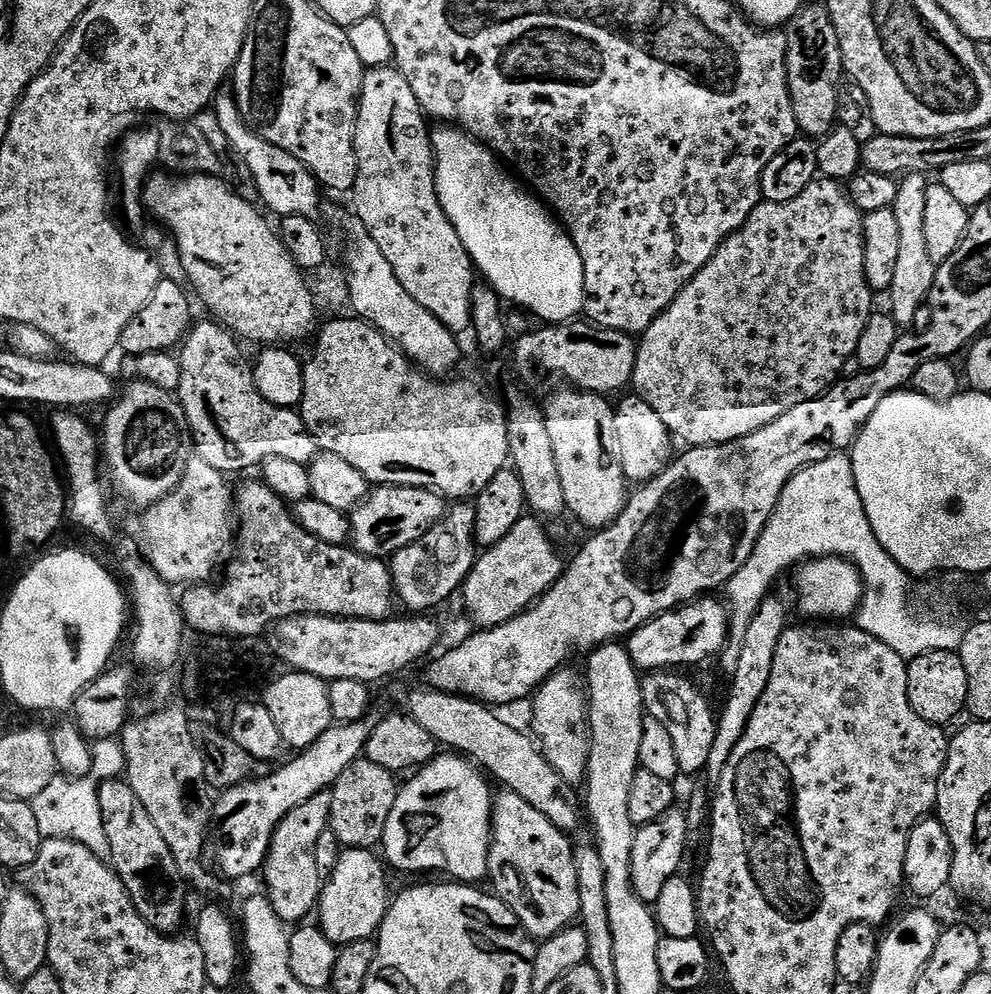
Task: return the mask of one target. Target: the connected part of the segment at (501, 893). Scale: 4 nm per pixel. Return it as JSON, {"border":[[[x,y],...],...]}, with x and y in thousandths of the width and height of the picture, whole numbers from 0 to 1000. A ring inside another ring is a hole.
{"border":[[[510,793],[506,794],[505,797],[502,796],[499,798],[496,811],[496,844],[493,848],[492,856],[492,883],[493,886],[496,885],[499,900],[502,900],[504,904],[508,906],[514,914],[516,914],[517,919],[523,924],[526,932],[528,932],[528,934],[533,938],[534,942],[545,948],[561,941],[561,939],[566,938],[569,934],[578,931],[585,921],[586,904],[583,900],[583,879],[578,863],[580,852],[577,847],[574,847],[574,845],[576,844],[572,841],[572,838],[559,831],[559,829],[555,827],[555,825],[551,823],[545,815],[540,815],[539,811],[535,810],[535,807],[531,807],[531,805],[523,801],[523,799],[519,799],[518,796]]]}

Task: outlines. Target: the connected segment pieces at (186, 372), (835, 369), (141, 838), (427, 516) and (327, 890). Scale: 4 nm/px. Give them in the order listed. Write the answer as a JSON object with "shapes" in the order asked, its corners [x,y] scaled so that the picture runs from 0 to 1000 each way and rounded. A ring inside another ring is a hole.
{"shapes":[[[[195,325],[191,335],[186,340],[180,354],[184,368],[184,384],[180,401],[188,416],[188,425],[194,434],[194,446],[197,458],[208,461],[216,473],[233,477],[246,475],[249,471],[265,468],[268,463],[288,463],[312,468],[321,457],[321,448],[317,440],[311,436],[307,422],[303,420],[298,409],[283,410],[274,407],[258,392],[255,378],[255,367],[246,363],[244,355],[238,351],[240,342],[225,326]]],[[[824,179],[805,195],[805,199],[797,199],[797,203],[769,203],[740,237],[734,237],[727,244],[716,264],[704,272],[702,279],[682,297],[673,312],[666,314],[645,339],[637,389],[641,397],[646,398],[664,421],[668,421],[683,444],[691,443],[691,448],[700,451],[741,445],[777,429],[781,421],[789,421],[789,416],[801,412],[801,408],[825,400],[849,381],[854,364],[864,357],[866,340],[870,340],[874,324],[882,317],[880,301],[882,295],[876,287],[872,267],[872,217],[845,182]]],[[[125,783],[105,786],[101,790],[99,807],[103,811],[107,843],[111,847],[111,868],[123,883],[139,920],[155,936],[166,940],[181,939],[186,930],[186,916],[190,913],[190,905],[186,902],[188,889],[150,816]]],[[[379,489],[353,516],[353,547],[366,559],[391,564],[402,553],[422,545],[450,517],[450,503],[442,495],[429,491],[398,491]]],[[[369,853],[344,856],[336,877],[326,886],[321,910],[321,932],[335,950],[350,952],[362,946],[376,945],[382,939],[394,908],[386,872],[388,870],[378,856]]]]}

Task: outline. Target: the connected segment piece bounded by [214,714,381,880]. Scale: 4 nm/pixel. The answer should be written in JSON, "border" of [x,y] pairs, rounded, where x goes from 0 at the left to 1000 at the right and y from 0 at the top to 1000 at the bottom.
{"border":[[[372,718],[356,728],[331,732],[321,746],[296,760],[299,762],[292,769],[284,768],[284,773],[280,772],[268,783],[223,796],[216,809],[216,825],[219,830],[222,828],[222,834],[216,837],[218,857],[222,860],[221,876],[234,885],[254,881],[257,877],[259,880],[270,864],[274,840],[285,823],[293,819],[297,811],[317,803],[317,799],[332,796],[345,775],[368,760],[373,738],[383,729],[383,725],[382,719]]]}

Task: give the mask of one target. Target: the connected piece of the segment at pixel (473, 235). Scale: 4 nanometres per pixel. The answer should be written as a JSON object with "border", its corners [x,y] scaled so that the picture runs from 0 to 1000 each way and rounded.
{"border":[[[459,127],[441,129],[444,130],[436,133],[436,150],[440,156],[442,203],[446,203],[450,219],[462,231],[462,239],[466,239],[479,273],[488,277],[485,279],[505,297],[506,303],[541,317],[550,327],[580,323],[589,312],[589,269],[564,220],[520,176],[512,173],[514,170],[496,150]]]}

